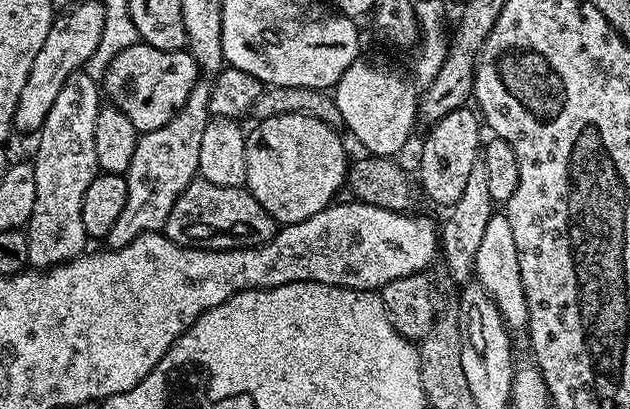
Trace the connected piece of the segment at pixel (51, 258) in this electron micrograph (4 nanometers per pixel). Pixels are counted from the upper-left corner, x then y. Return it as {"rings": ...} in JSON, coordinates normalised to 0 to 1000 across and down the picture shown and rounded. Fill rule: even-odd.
{"rings":[[[127,174],[103,193],[103,213],[90,232],[78,281],[71,281],[68,313],[59,328],[62,357],[56,364],[52,401],[59,428],[59,489],[52,496],[52,526],[40,553],[46,594],[44,641],[67,663],[83,650],[100,650],[105,638],[130,628],[140,606],[141,582],[135,545],[129,545],[129,496],[141,447],[159,421],[154,399],[154,357],[148,318],[154,311],[154,281],[160,264],[160,208]]]}

